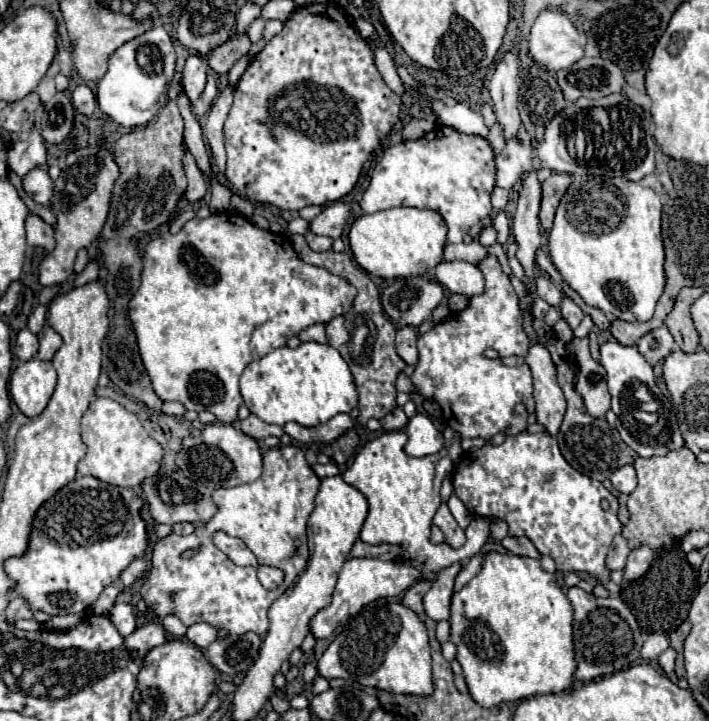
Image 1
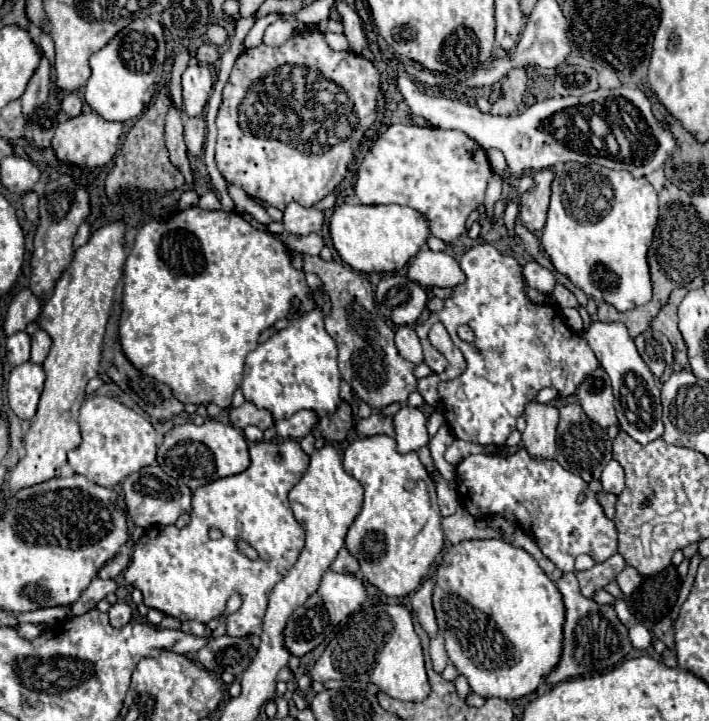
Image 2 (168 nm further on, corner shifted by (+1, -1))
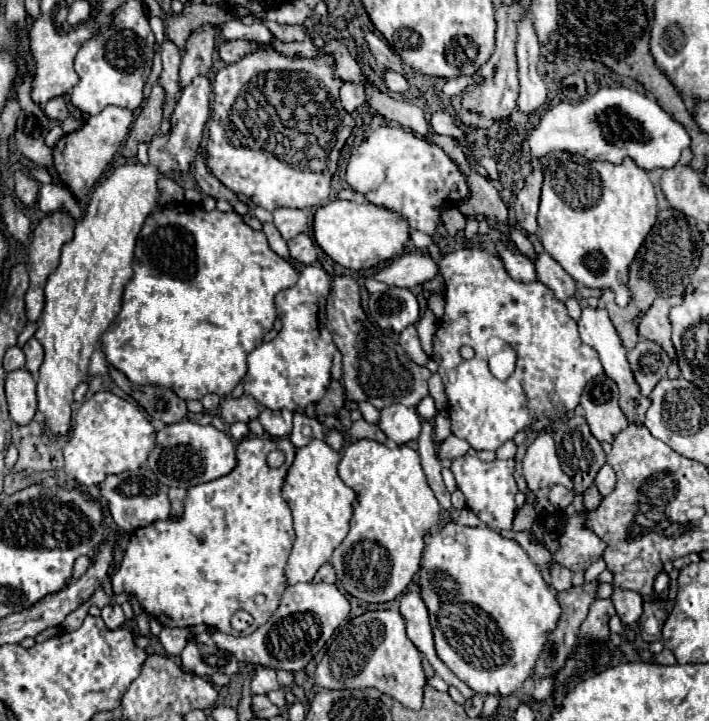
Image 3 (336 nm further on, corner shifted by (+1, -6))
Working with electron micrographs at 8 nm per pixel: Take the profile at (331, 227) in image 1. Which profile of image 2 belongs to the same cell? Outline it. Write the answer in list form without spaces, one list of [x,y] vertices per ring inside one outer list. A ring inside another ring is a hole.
[[[289,203],[287,209],[283,211],[283,227],[289,233],[295,235],[309,235],[309,233],[319,233],[323,229],[323,211],[315,207],[301,207],[299,203]]]

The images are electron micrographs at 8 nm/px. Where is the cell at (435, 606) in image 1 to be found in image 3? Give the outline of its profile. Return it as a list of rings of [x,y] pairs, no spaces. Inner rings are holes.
[[[409,592],[401,598],[399,604],[399,612],[405,618],[405,626],[407,626],[407,638],[415,644],[415,648],[429,660],[429,664],[435,668],[435,672],[449,684],[455,686],[465,698],[473,698],[477,696],[477,692],[473,692],[465,682],[461,682],[435,654],[435,646],[433,646],[433,632],[431,632],[431,624],[429,624],[429,614],[425,610],[425,602],[421,602],[421,596],[417,592]]]

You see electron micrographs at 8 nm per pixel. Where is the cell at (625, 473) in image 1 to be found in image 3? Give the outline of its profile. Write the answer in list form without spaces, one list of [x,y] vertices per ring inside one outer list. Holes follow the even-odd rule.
[[[605,464],[605,466],[597,472],[597,476],[595,476],[595,486],[599,488],[599,492],[601,492],[603,496],[607,496],[607,494],[613,490],[615,482],[617,482],[617,478],[615,478],[615,472],[613,472],[613,468],[611,468],[609,464]]]

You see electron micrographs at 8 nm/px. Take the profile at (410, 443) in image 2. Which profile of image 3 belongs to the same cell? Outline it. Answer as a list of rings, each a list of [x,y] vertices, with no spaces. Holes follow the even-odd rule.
[[[393,404],[393,406],[383,408],[379,412],[377,426],[395,444],[403,444],[403,442],[415,440],[417,434],[421,432],[419,414],[413,408],[407,408],[407,406],[401,406],[401,404]]]

